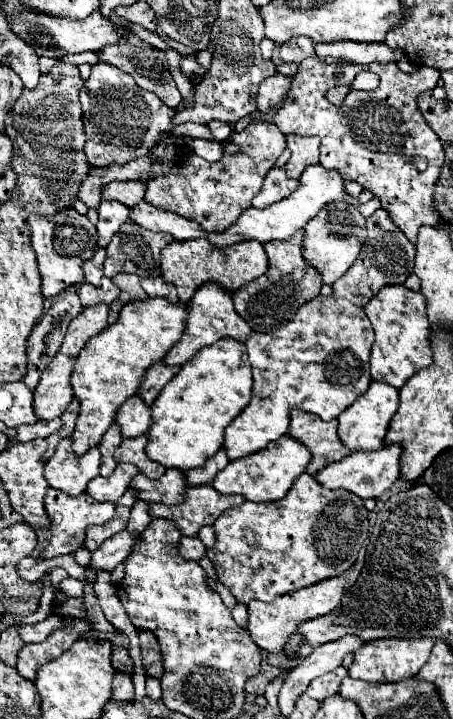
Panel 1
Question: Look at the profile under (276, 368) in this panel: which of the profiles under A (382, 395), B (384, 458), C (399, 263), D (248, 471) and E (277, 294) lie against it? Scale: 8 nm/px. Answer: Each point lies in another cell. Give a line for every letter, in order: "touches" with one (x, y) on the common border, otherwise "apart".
A: touches (355, 400)
B: apart
C: touches (348, 300)
D: touches (259, 449)
E: touches (290, 317)

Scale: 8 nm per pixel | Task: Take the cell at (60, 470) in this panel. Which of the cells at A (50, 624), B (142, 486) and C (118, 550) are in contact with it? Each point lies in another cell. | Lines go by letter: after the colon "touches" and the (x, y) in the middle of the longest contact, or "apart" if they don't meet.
A: apart
B: apart
C: apart

